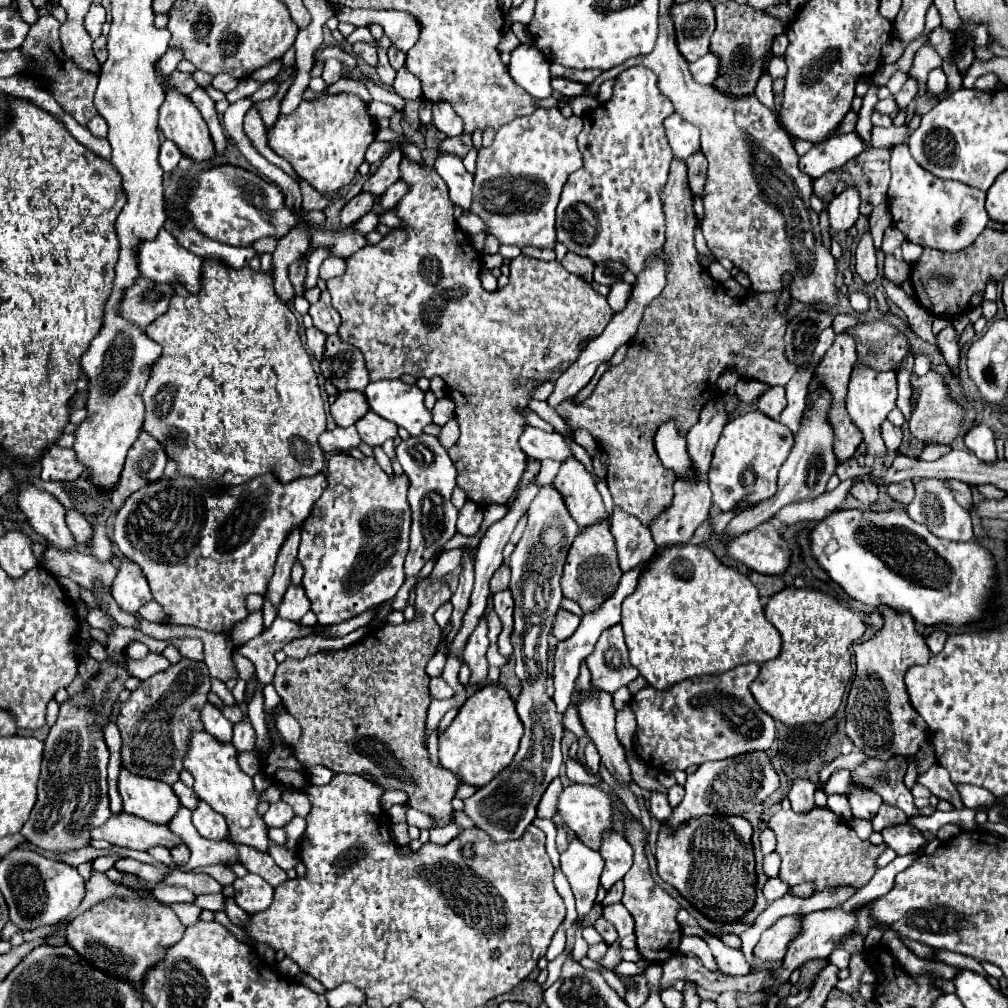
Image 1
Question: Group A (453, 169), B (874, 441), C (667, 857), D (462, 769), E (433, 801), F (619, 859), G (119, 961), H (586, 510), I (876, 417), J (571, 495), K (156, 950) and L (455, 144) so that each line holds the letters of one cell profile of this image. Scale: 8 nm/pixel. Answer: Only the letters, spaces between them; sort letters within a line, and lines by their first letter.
A
B I
C
D
E
F
G K
H J
L

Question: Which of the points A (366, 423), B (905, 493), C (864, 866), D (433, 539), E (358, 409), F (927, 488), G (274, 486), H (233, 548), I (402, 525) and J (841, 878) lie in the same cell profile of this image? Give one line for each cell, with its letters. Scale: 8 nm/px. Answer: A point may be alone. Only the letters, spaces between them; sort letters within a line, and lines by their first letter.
A
B
C J
D
E
F
G H
I

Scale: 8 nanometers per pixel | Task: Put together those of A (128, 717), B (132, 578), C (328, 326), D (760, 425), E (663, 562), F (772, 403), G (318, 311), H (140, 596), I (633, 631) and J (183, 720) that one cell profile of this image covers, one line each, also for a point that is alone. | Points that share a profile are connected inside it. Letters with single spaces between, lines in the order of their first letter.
A J
B H
C G
D
E I
F

